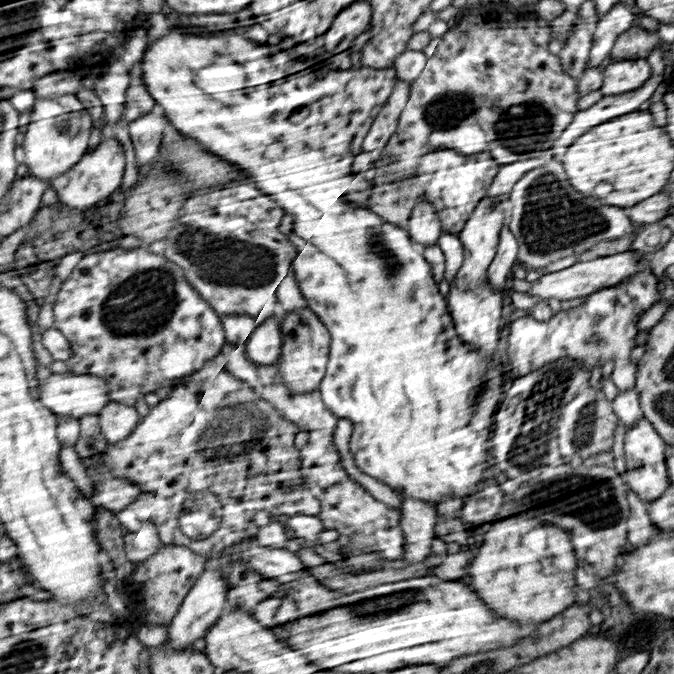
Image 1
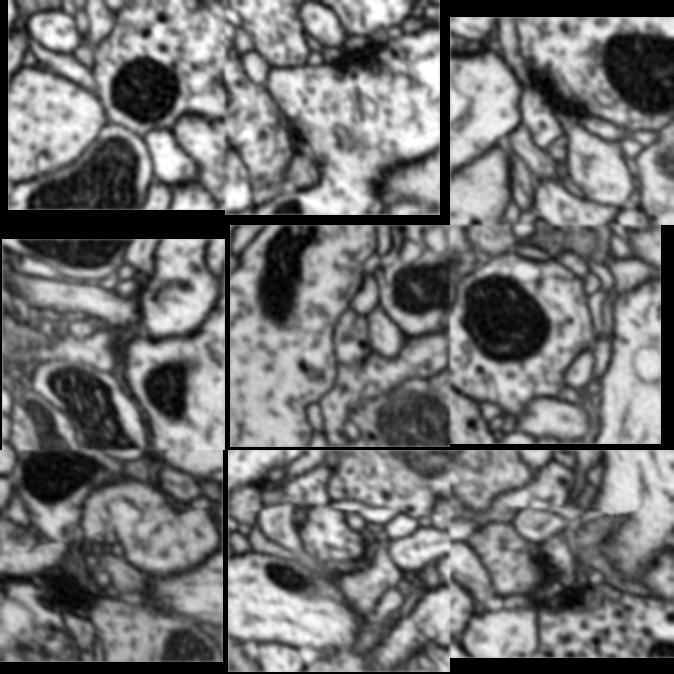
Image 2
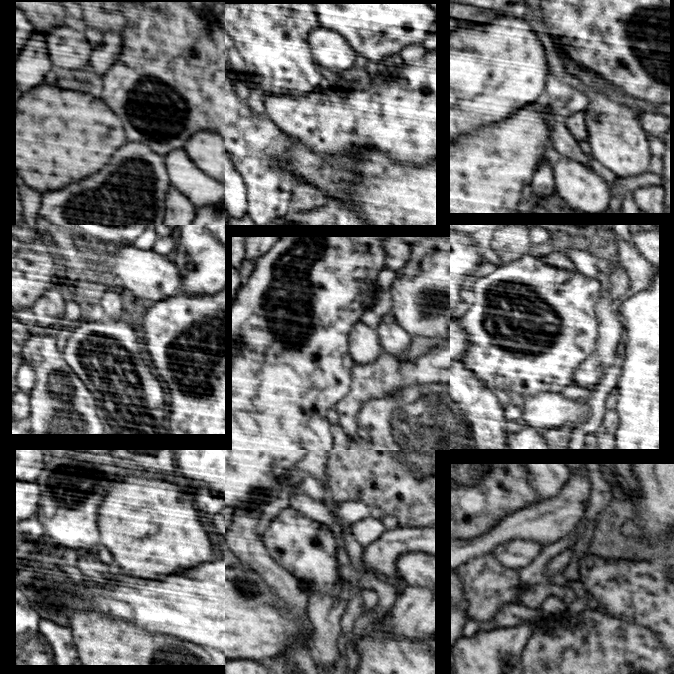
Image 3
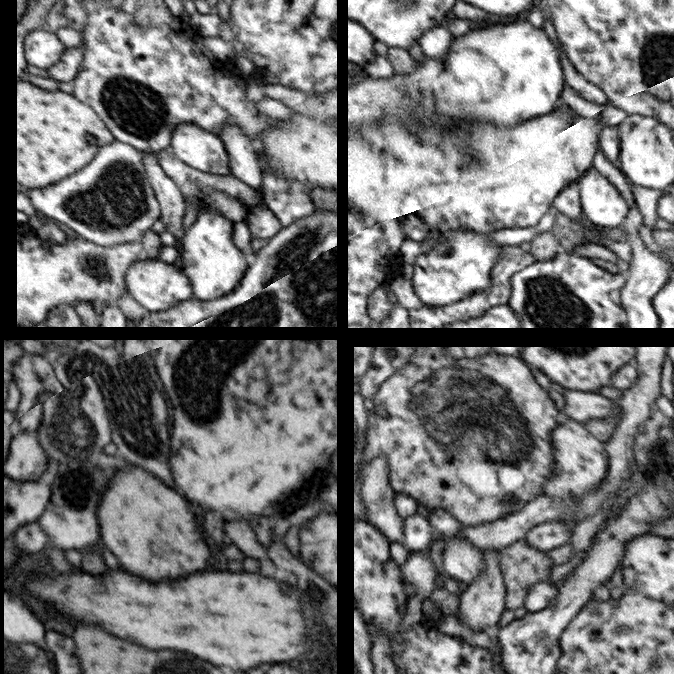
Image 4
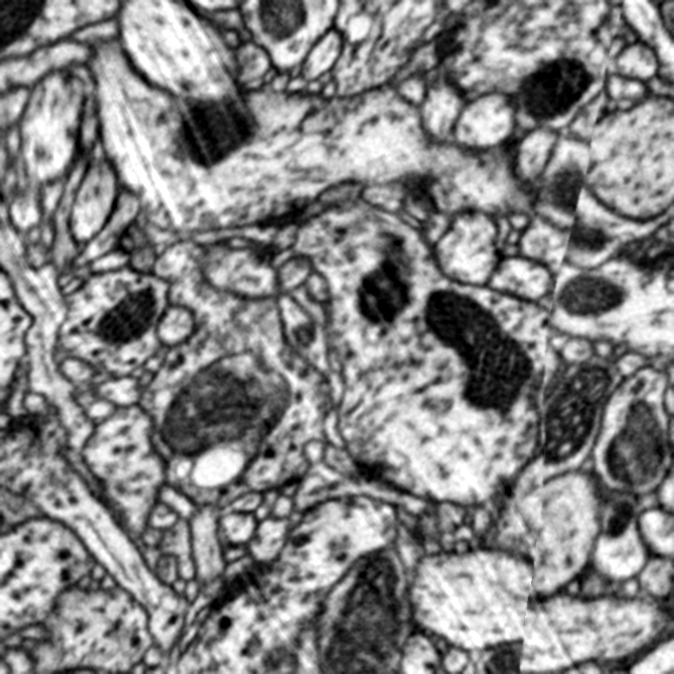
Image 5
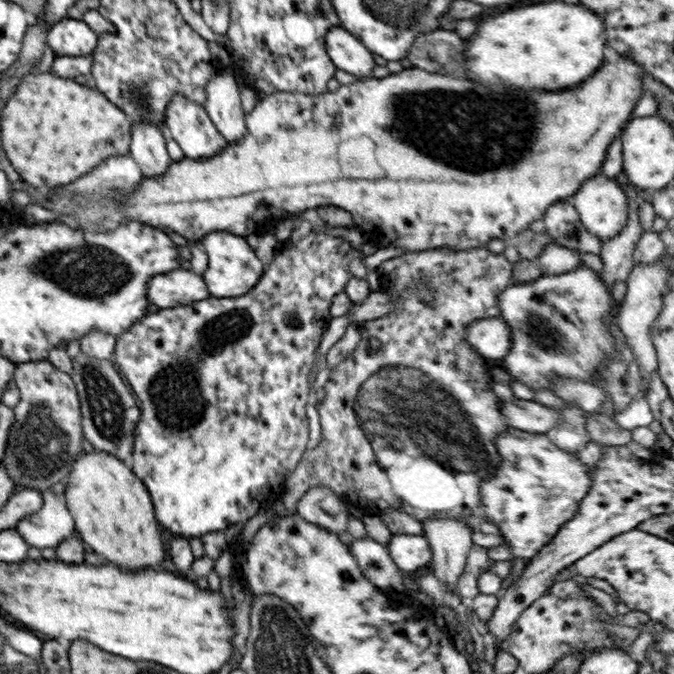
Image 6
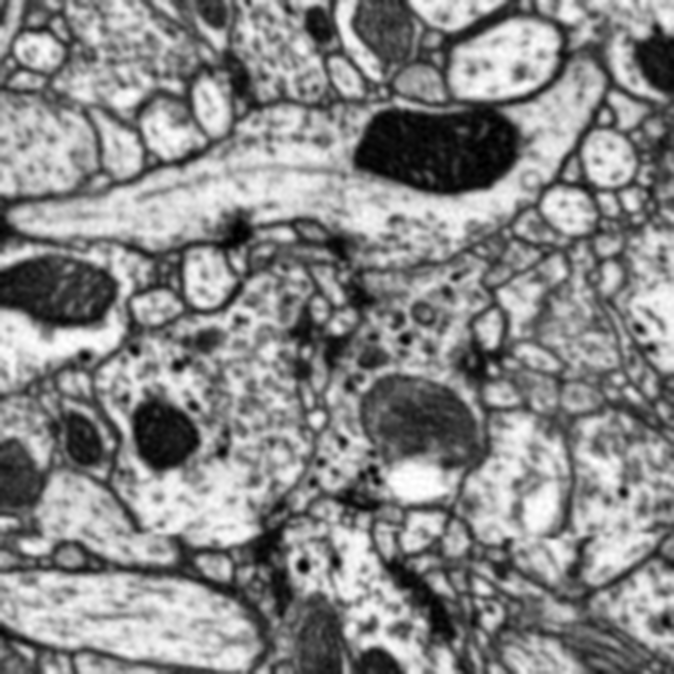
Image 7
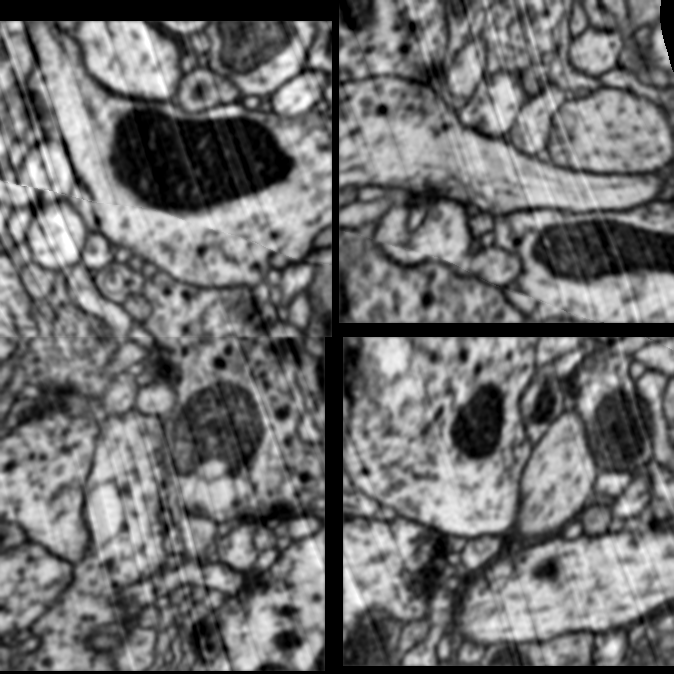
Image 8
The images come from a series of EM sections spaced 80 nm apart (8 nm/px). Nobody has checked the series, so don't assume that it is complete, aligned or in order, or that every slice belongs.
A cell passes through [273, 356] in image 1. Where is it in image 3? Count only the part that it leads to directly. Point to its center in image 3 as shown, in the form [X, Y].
[394, 340]

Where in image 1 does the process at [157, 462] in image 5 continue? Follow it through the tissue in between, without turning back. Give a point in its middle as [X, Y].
[116, 420]

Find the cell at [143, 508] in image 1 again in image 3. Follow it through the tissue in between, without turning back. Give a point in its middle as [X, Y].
[517, 554]

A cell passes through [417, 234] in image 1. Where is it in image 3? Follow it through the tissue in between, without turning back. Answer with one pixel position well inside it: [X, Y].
[229, 182]

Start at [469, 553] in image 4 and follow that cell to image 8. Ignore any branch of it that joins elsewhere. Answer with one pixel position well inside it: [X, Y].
[237, 550]

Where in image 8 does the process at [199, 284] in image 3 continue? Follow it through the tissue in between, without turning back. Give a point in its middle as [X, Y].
[444, 235]

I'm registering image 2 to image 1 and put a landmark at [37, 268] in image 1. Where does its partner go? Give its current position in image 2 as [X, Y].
[610, 272]

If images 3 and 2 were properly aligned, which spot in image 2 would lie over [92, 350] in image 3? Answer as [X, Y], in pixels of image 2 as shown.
[61, 380]

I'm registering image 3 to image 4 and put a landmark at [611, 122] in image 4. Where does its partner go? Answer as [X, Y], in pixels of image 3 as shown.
[577, 111]

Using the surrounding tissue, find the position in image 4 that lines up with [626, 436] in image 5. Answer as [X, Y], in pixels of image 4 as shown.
[78, 421]

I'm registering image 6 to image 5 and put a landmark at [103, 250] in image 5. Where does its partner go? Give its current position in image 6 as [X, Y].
[582, 246]

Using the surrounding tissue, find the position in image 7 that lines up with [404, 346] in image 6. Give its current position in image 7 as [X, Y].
[403, 354]

